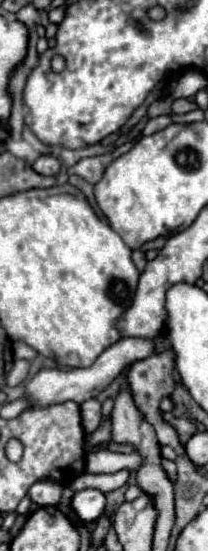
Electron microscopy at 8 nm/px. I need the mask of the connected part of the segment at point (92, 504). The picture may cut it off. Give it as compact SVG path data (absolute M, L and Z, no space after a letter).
M93 488L81 490L73 496L71 506L83 522L93 522L105 510L105 494L101 490L93 490Z

